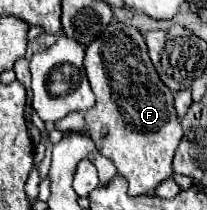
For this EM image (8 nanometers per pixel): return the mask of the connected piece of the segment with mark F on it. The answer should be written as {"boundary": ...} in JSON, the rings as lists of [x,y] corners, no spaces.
{"boundary":[[[112,22],[100,38],[86,48],[84,68],[96,104],[86,112],[72,112],[54,124],[60,132],[80,132],[94,140],[100,154],[110,158],[128,180],[128,194],[152,194],[154,188],[172,176],[172,158],[182,140],[180,118],[174,110],[172,92],[156,74],[146,44],[134,26]]]}

